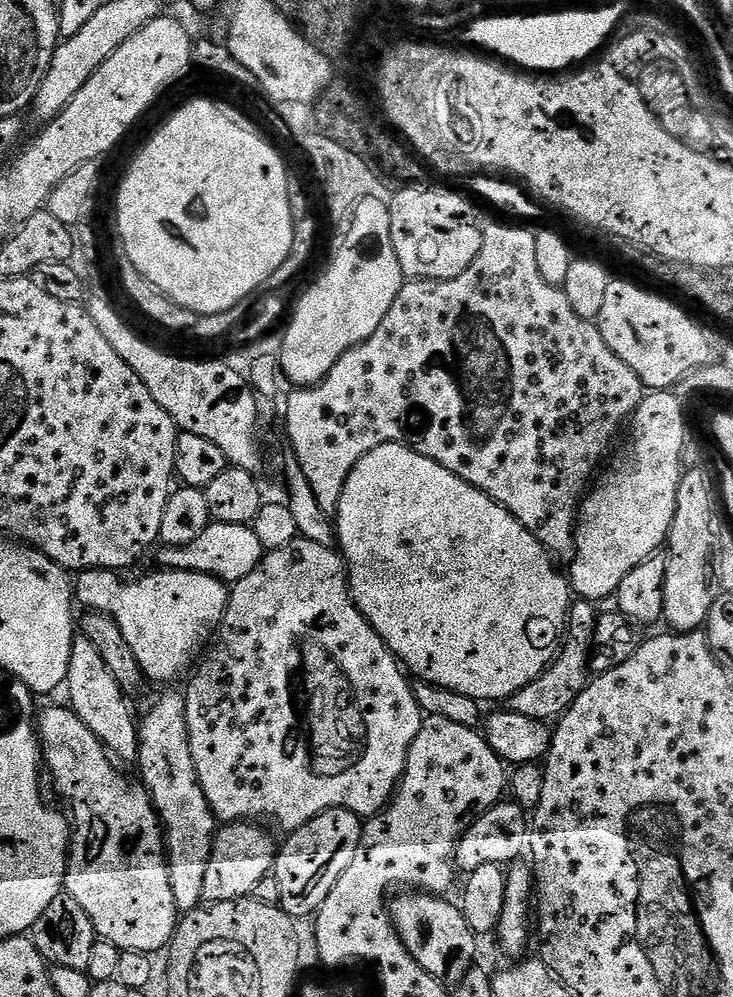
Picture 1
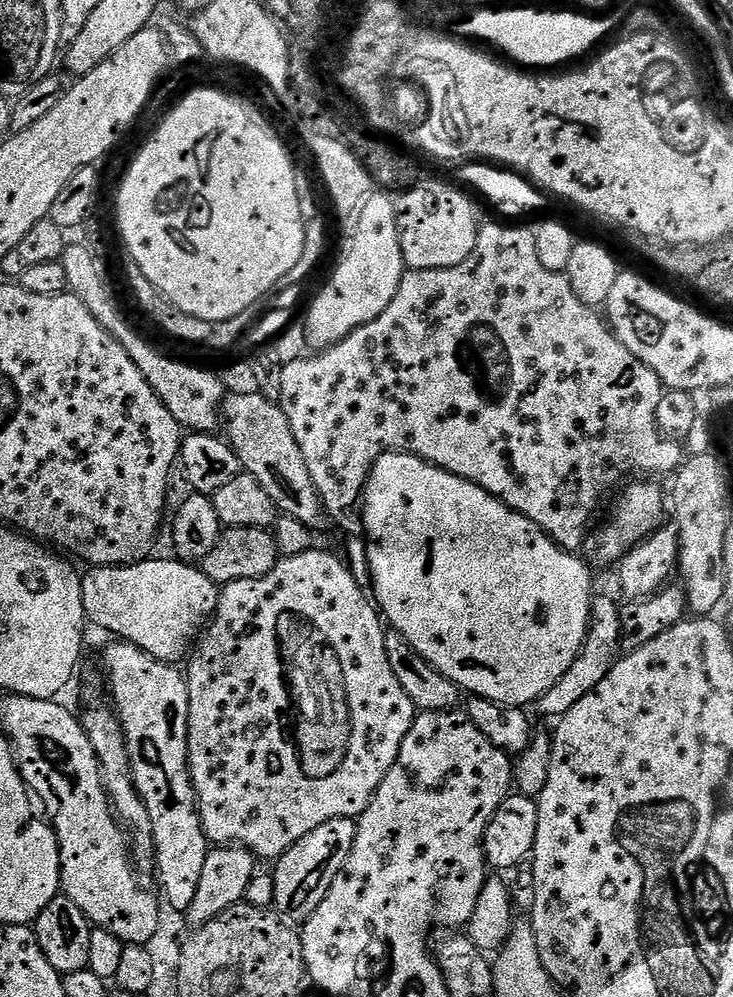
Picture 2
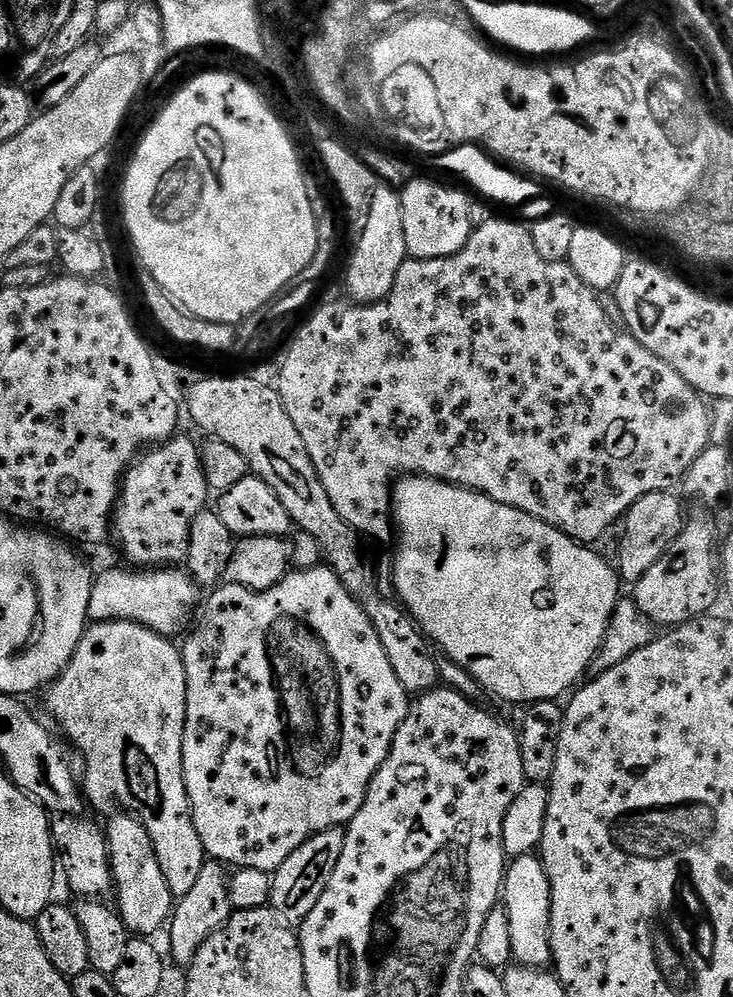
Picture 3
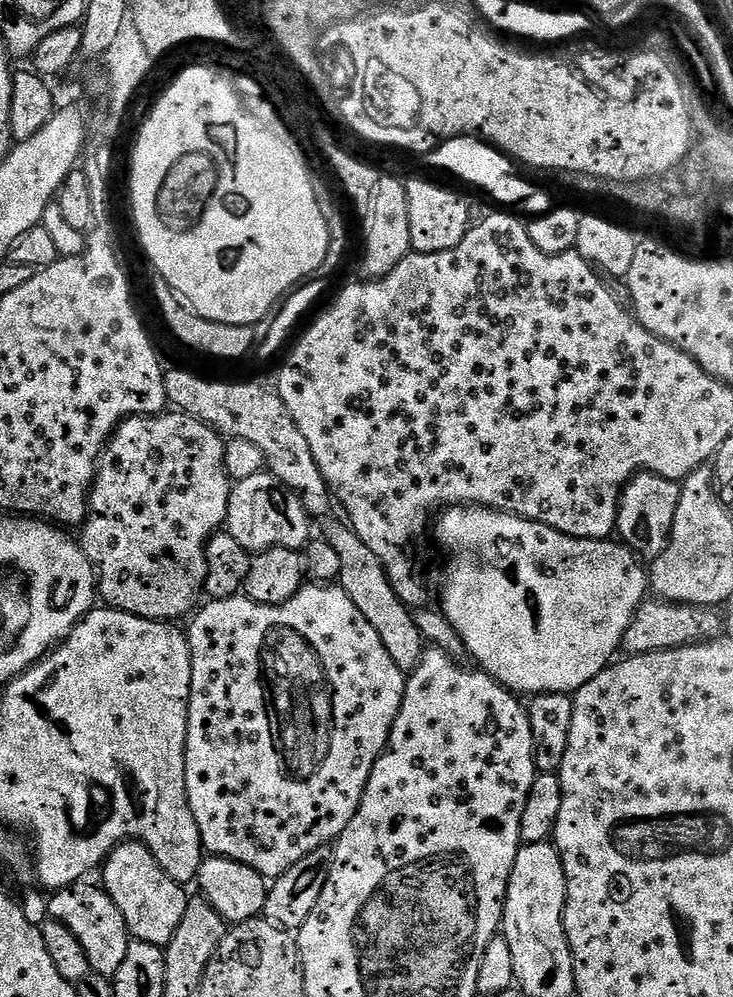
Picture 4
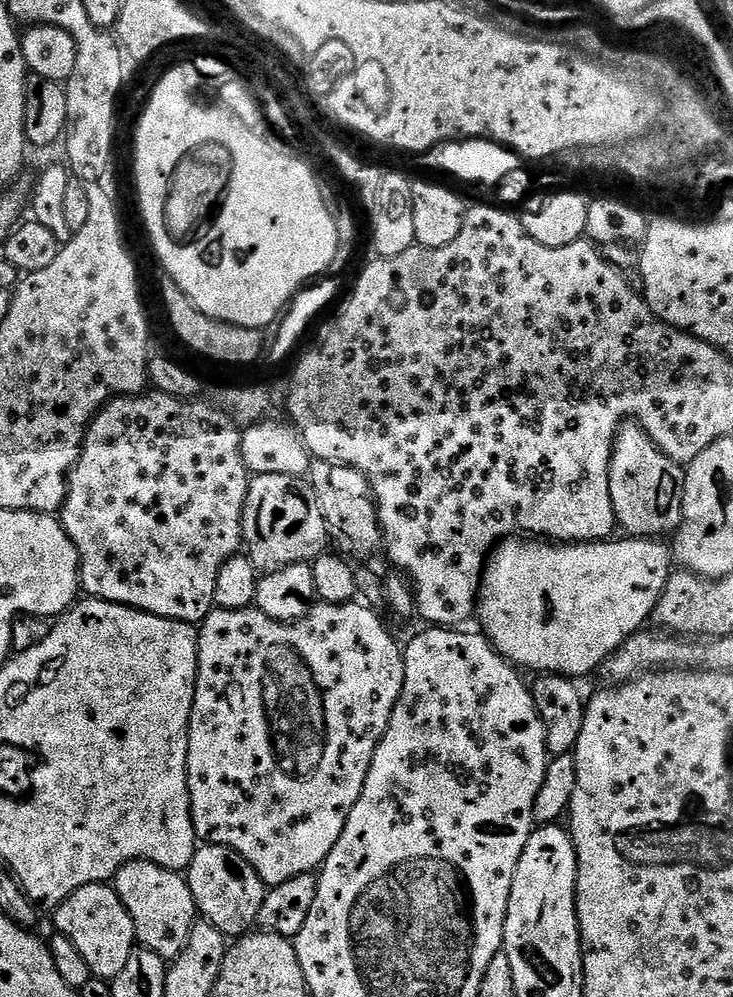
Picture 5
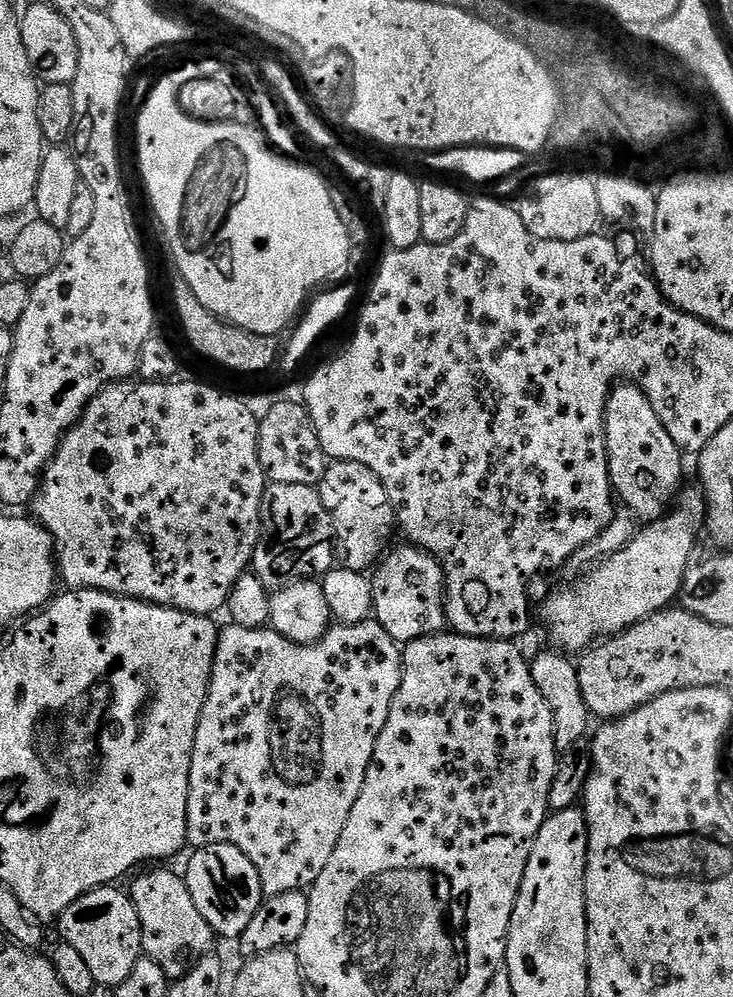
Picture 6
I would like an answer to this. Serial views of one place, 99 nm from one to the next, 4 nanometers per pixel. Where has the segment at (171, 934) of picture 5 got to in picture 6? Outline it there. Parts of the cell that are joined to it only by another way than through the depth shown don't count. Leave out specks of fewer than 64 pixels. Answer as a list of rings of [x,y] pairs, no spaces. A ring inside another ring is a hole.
[[[164,866],[157,868],[157,872],[142,873],[130,887],[130,895],[142,926],[143,955],[158,962],[169,981],[181,980],[193,964],[213,951],[214,933],[206,918],[198,914],[183,875],[179,871],[167,872]]]

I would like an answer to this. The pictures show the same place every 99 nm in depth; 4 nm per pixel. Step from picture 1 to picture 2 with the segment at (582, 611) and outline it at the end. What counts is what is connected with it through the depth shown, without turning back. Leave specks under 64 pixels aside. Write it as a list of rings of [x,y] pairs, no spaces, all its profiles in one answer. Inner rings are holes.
[[[593,595],[592,618],[588,621],[584,649],[578,654],[578,658],[574,658],[574,666],[570,666],[565,676],[558,678],[558,682],[554,682],[554,686],[550,686],[547,694],[541,696],[538,701],[538,708],[546,715],[553,718],[565,716],[567,712],[574,710],[574,706],[578,706],[578,702],[582,702],[582,698],[586,698],[586,694],[590,694],[590,690],[594,690],[594,686],[598,686],[598,682],[602,682],[602,678],[606,678],[606,674],[610,674],[622,652],[620,610],[621,605],[615,604],[610,597]]]

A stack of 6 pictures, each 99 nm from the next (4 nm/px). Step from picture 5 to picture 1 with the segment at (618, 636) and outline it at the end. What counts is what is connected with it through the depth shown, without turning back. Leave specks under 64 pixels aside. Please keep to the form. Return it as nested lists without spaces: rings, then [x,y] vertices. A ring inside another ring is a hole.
[[[383,444],[370,450],[370,454],[366,454],[366,458],[358,462],[358,466],[354,466],[342,490],[334,523],[338,548],[344,557],[348,589],[352,592],[353,602],[358,606],[360,613],[368,619],[370,626],[374,626],[376,633],[388,643],[389,650],[396,655],[401,665],[413,677],[417,676],[415,678],[417,681],[433,684],[436,688],[444,688],[448,692],[469,696],[472,700],[506,702],[515,692],[522,690],[522,686],[537,680],[556,659],[558,645],[561,643],[562,633],[570,623],[570,613],[574,603],[569,577],[565,573],[563,576],[552,565],[553,557],[548,549],[542,542],[538,542],[538,538],[534,538],[534,534],[530,534],[530,530],[526,530],[526,526],[522,526],[518,518],[514,518],[514,514],[510,514],[510,510],[494,502],[482,490],[470,486],[470,482],[458,478],[458,474],[450,474],[446,466],[438,466],[438,462],[418,454],[405,444]]]

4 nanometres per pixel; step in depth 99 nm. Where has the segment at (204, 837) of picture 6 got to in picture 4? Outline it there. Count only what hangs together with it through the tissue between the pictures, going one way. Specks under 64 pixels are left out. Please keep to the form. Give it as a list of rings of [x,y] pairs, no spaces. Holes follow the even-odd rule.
[[[305,583],[294,598],[281,604],[255,604],[244,594],[221,600],[209,599],[207,603],[191,617],[192,625],[186,628],[192,659],[186,734],[186,798],[190,802],[190,814],[194,814],[194,822],[198,822],[198,834],[204,843],[205,853],[242,862],[258,870],[265,880],[274,882],[286,874],[290,866],[306,858],[306,854],[329,847],[340,837],[342,830],[350,826],[350,818],[354,818],[362,802],[366,782],[388,746],[392,727],[402,706],[406,673],[394,666],[394,658],[390,658],[386,646],[382,646],[382,638],[378,638],[366,614],[362,614],[362,610],[350,602],[350,594],[335,583]]]

